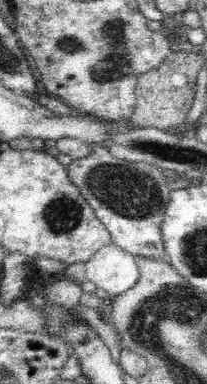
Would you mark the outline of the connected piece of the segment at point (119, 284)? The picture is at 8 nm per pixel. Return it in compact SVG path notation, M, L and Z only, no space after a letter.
M113 243L99 249L85 268L85 279L107 292L111 300L131 290L141 277L136 257Z

